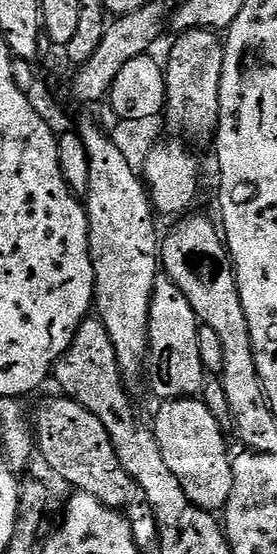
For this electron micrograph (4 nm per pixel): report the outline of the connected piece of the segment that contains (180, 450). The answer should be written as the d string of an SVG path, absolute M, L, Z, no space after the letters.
M197 397L166 400L159 406L162 407L152 421L152 429L160 444L160 456L164 456L164 464L168 464L168 472L172 472L180 488L184 488L192 504L201 510L221 511L230 495L232 461L231 455L226 455L223 423L218 422Z

